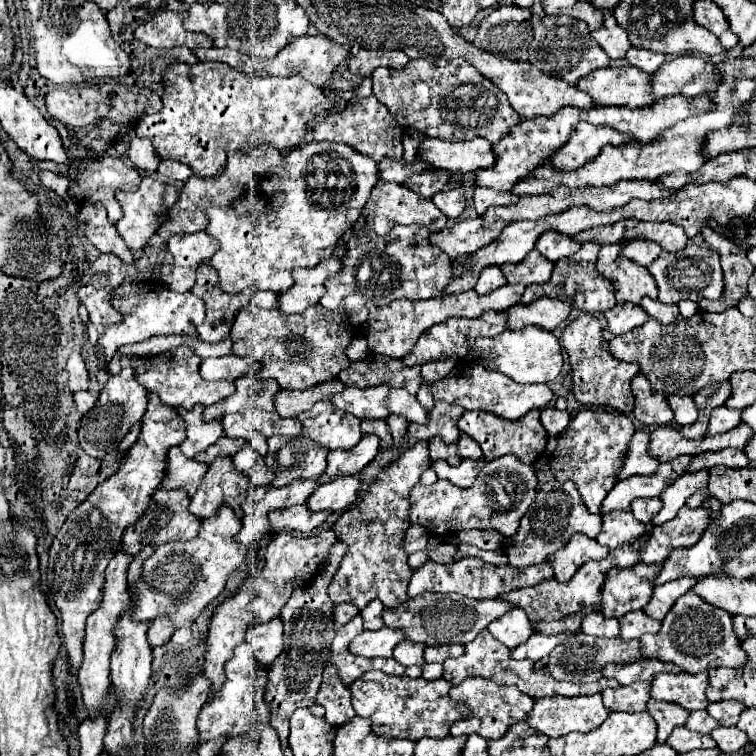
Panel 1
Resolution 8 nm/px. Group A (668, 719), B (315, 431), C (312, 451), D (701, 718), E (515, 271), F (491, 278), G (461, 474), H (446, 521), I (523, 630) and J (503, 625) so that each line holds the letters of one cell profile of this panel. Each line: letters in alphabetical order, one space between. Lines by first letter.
A
B
C
D
E
F
G
H
I J

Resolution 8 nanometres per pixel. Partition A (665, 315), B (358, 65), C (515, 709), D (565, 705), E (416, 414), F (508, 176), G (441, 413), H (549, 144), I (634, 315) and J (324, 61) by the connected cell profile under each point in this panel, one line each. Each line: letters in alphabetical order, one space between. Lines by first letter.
A
B
C
D
E
F H
G
I
J

